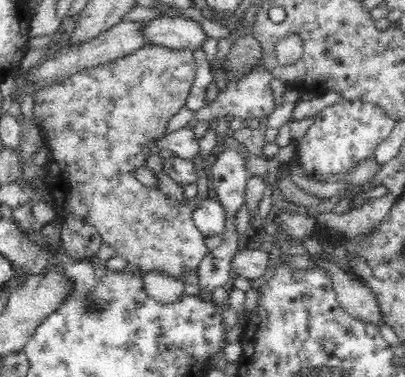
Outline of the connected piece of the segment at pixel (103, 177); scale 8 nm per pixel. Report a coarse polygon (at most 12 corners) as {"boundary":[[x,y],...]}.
{"boundary":[[150,44],[33,96],[68,217],[142,272],[209,253],[134,174],[186,106],[192,50]]}

